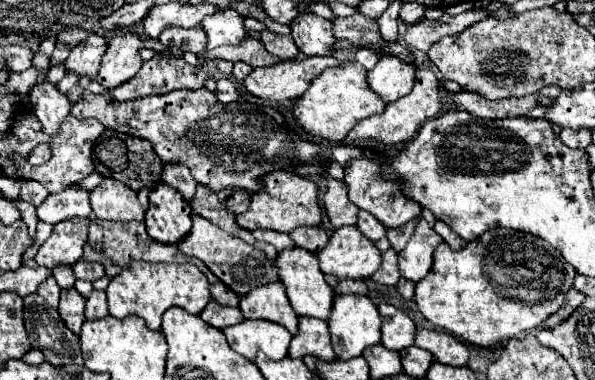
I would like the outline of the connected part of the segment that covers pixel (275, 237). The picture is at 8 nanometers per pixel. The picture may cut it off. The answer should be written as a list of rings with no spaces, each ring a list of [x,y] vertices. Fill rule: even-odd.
[[[254,230],[252,234],[254,234],[256,240],[262,240],[262,242],[272,244],[278,252],[282,252],[286,248],[294,248],[294,242],[284,232],[276,232],[276,230]]]

